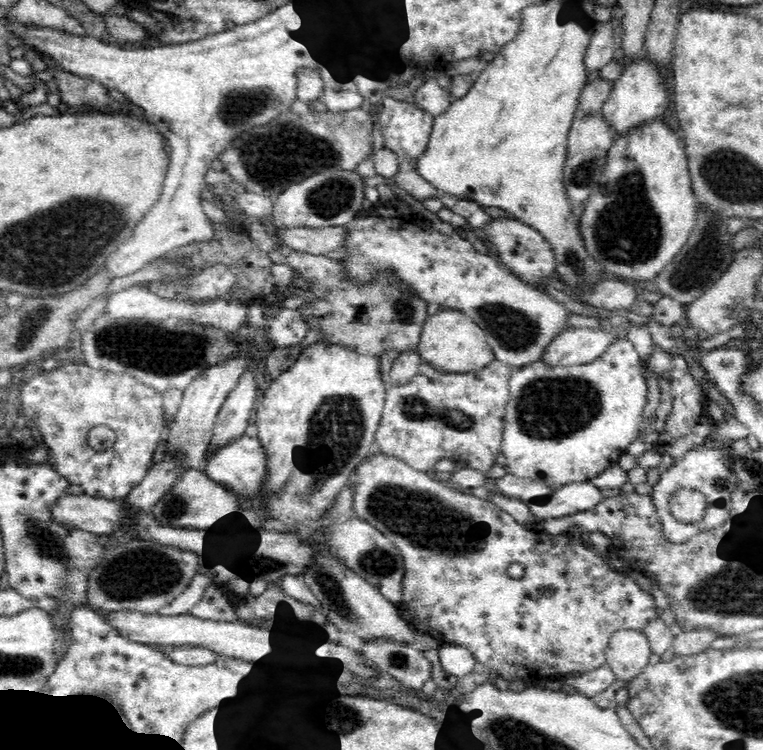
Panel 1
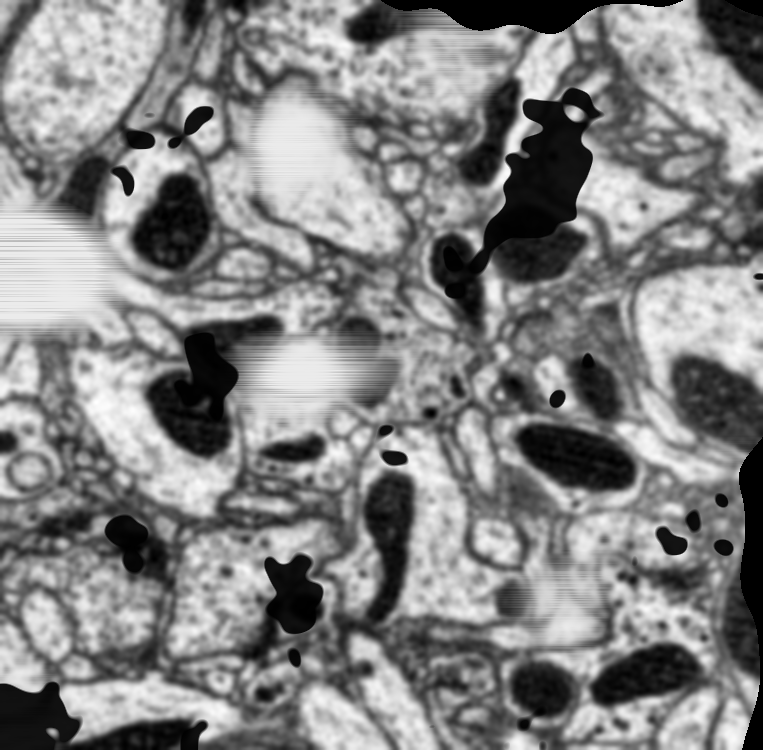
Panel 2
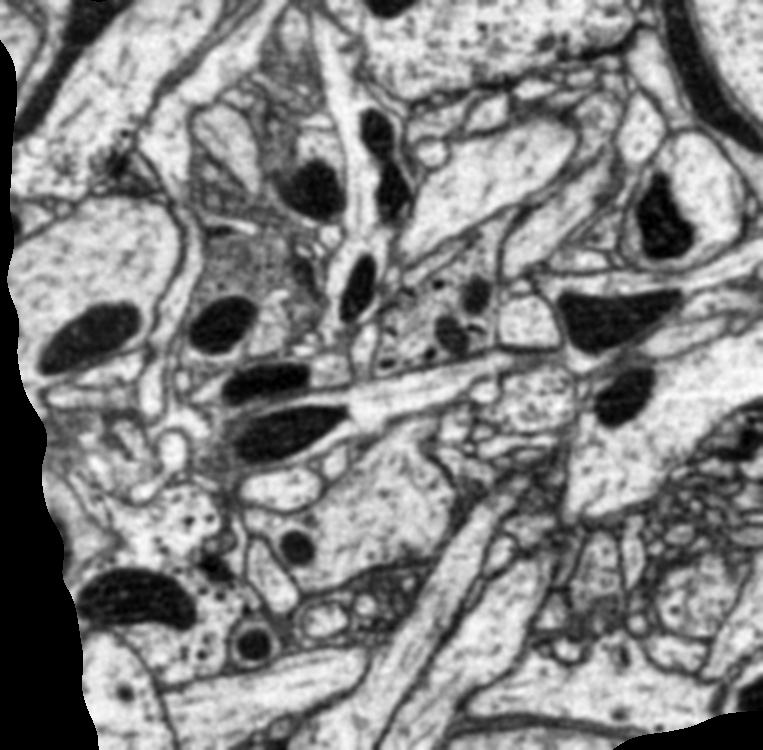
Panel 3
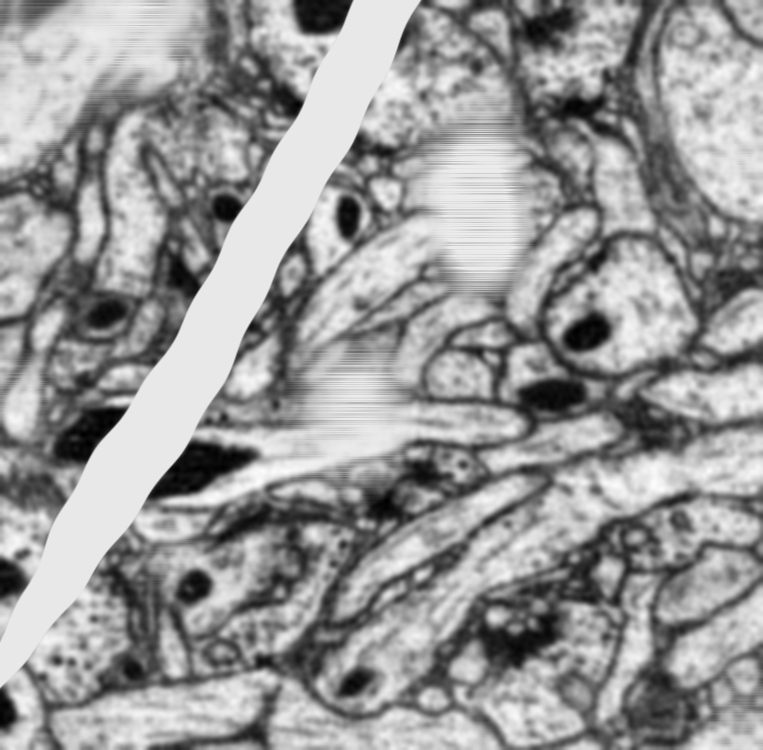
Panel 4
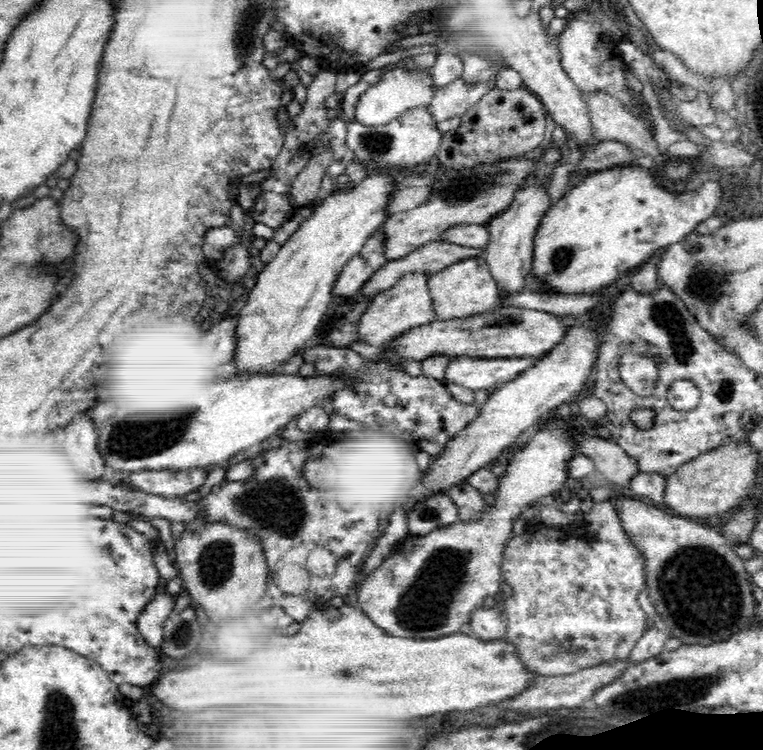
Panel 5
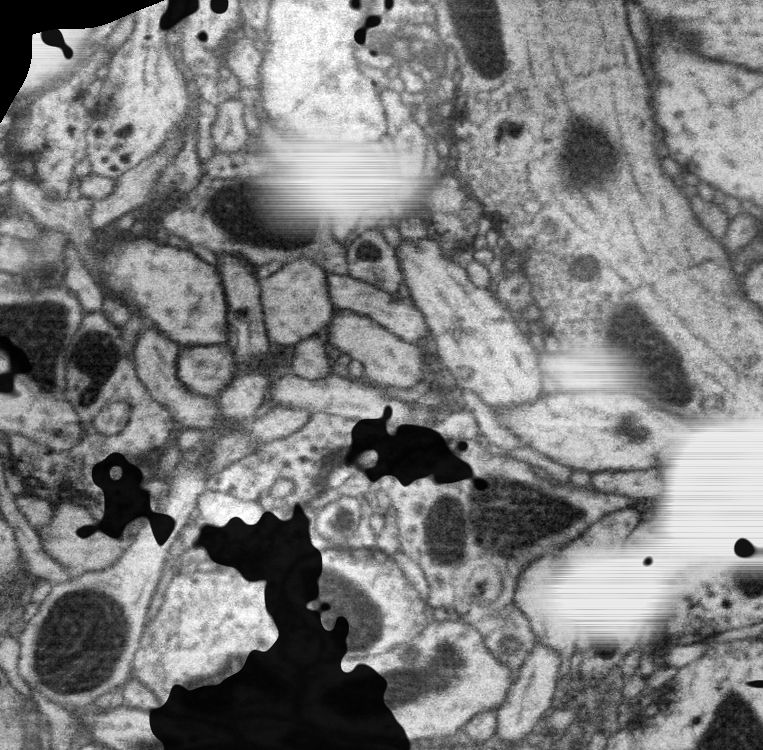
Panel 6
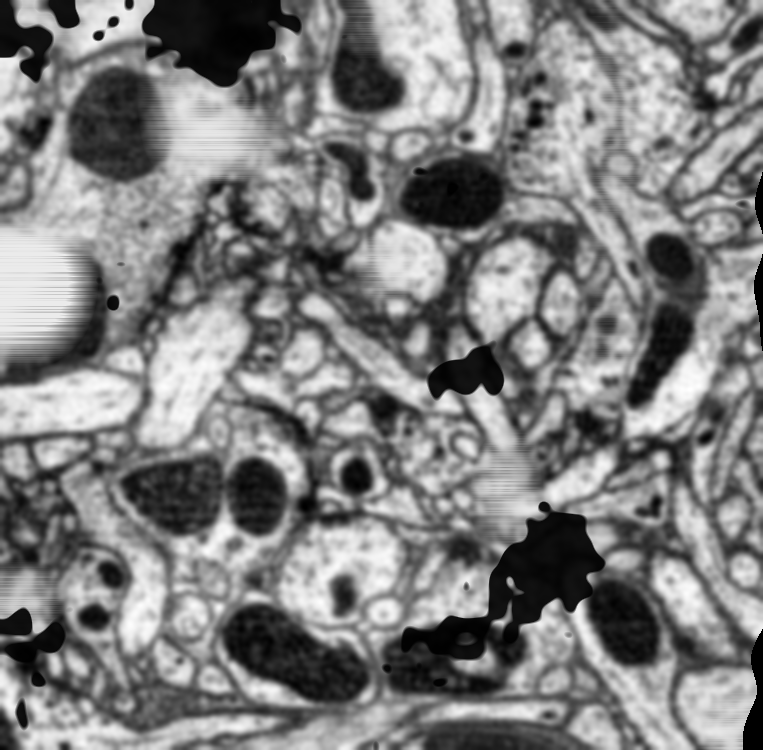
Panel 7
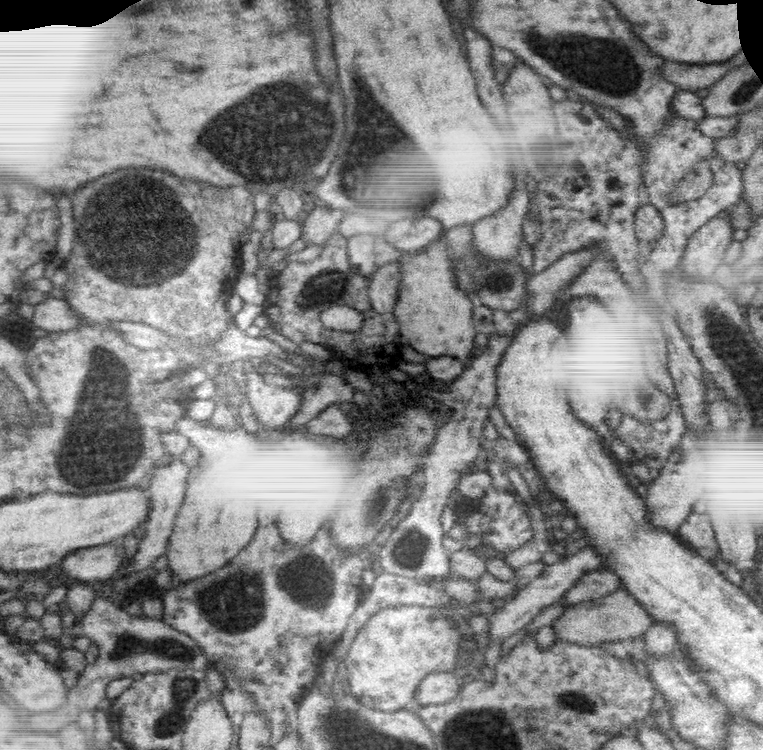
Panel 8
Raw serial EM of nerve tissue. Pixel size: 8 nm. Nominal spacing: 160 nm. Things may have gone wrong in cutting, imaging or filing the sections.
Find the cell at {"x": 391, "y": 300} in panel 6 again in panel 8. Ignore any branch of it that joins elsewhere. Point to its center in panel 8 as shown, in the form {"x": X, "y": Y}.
{"x": 273, "y": 407}

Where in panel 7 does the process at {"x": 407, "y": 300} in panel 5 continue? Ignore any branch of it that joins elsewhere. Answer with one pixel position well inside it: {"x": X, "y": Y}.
{"x": 307, "y": 348}

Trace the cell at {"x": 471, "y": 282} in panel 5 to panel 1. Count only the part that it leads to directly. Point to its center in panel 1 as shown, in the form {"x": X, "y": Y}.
{"x": 450, "y": 342}

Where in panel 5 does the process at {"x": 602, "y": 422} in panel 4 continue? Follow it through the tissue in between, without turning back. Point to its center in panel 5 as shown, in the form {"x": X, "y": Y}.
{"x": 475, "y": 374}

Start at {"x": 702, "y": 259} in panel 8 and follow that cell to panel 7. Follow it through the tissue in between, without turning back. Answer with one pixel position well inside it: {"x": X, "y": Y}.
{"x": 703, "y": 173}

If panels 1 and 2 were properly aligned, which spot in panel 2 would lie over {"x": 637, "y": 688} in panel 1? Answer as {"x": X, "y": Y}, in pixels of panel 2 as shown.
{"x": 33, "y": 662}

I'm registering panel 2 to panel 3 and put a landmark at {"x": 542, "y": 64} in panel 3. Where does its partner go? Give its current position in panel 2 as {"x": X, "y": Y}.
{"x": 314, "y": 94}

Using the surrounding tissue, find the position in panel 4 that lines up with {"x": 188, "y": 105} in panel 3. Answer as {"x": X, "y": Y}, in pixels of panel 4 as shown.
{"x": 113, "y": 104}

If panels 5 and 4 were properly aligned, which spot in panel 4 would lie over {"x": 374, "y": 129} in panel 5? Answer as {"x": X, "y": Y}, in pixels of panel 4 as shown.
{"x": 396, "y": 199}

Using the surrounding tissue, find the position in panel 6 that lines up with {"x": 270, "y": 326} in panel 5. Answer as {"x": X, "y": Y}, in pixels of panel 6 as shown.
{"x": 486, "y": 336}

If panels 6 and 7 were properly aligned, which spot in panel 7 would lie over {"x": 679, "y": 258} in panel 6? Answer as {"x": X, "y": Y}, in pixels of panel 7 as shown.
{"x": 25, "y": 224}

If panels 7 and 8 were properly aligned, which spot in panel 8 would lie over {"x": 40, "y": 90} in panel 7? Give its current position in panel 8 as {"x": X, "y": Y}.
{"x": 56, "y": 206}

